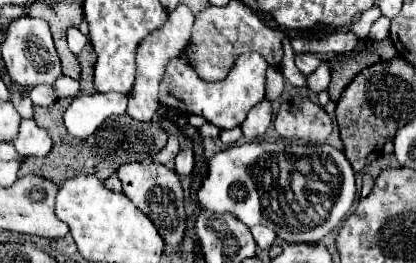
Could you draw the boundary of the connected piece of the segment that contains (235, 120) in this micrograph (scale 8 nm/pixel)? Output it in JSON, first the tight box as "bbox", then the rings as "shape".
{"bbox":[159,46,269,130],"shape":[[[187,46],[181,50],[179,58],[173,58],[167,64],[165,78],[159,86],[159,102],[163,106],[181,110],[185,114],[199,114],[217,128],[227,130],[239,126],[245,120],[247,112],[265,98],[265,70],[269,64],[259,53],[245,53],[239,56],[227,78],[219,82],[205,82],[199,78],[195,68],[191,66],[189,54],[191,48]]]}

